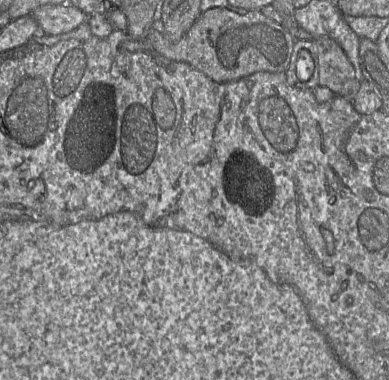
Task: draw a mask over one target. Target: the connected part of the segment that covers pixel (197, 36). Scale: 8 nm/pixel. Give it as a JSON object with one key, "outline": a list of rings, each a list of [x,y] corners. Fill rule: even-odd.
{"outline":[[[214,7],[202,12],[187,33],[176,43],[169,41],[163,33],[153,28],[148,32],[146,40],[160,55],[173,61],[185,62],[213,81],[225,83],[256,72],[285,72],[296,39],[281,24],[266,17],[260,10],[250,10],[240,15],[224,7]]]}

